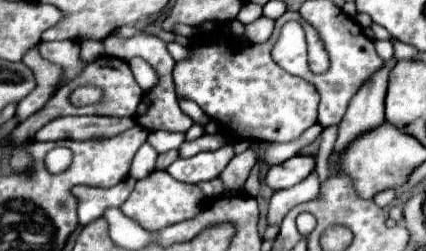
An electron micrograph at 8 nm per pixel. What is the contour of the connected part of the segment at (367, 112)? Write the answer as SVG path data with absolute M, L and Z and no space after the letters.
M396 59L384 63L384 69L380 73L374 73L368 83L362 85L360 93L352 97L350 107L344 115L344 119L338 125L338 139L336 145L328 157L328 165L332 175L340 175L340 155L352 141L362 137L364 133L376 129L384 121L384 85L388 81L388 73L396 65Z

